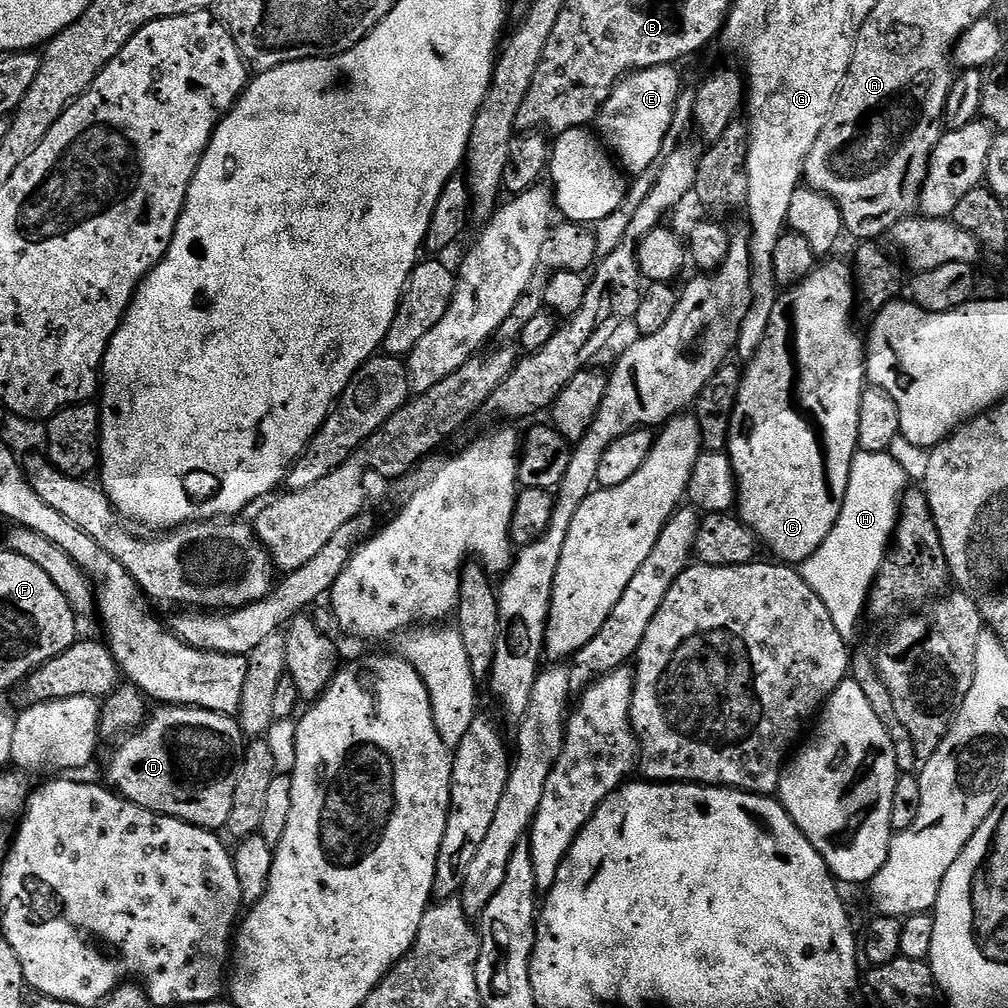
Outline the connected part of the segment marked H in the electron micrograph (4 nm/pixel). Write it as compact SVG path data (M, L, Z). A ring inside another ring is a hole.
M857 451L851 457L847 465L850 478L834 530L830 530L826 542L822 542L822 546L818 546L818 550L814 550L812 557L802 565L804 581L814 594L818 594L822 606L830 610L830 619L834 621L838 634L849 642L855 641L860 615L866 612L872 583L876 581L896 530L900 501L909 487L903 466L892 455L891 451Z

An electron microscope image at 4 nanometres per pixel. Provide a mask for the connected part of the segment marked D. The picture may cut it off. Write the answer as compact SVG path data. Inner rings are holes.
M160 706L156 709L157 712L153 716L151 713L147 722L123 737L125 740L109 758L108 776L112 779L111 787L131 804L159 812L161 816L173 816L199 828L223 829L230 818L230 806L234 806L236 766L246 744L239 719L208 709L199 709L197 712L192 707Z

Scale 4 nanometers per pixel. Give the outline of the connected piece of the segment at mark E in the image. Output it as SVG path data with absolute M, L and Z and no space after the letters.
M663 64L657 68L641 68L625 76L596 115L595 131L625 173L646 171L661 159L665 151L664 139L672 128L676 103L680 100L680 76L676 70L673 65Z

